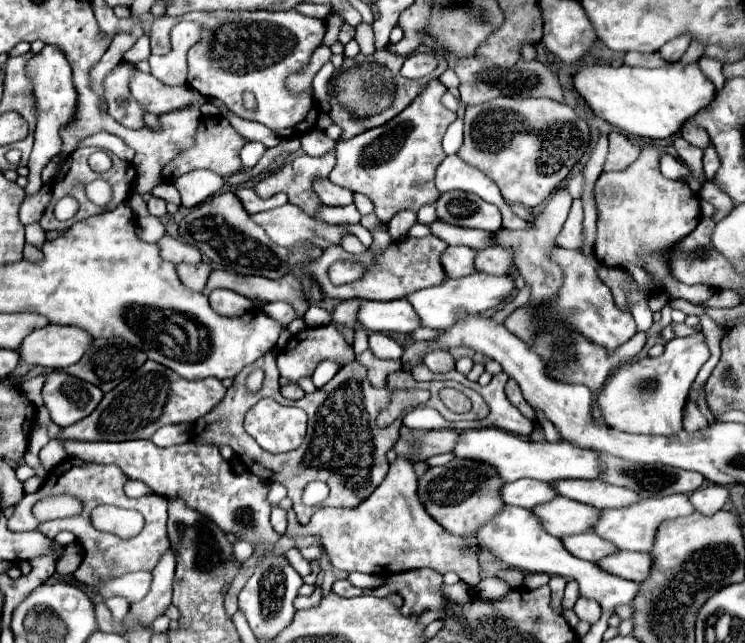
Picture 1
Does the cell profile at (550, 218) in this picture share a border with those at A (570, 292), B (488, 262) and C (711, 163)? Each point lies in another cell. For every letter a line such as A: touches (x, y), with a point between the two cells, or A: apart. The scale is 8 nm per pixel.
A: touches (562, 272)
B: touches (508, 248)
C: apart

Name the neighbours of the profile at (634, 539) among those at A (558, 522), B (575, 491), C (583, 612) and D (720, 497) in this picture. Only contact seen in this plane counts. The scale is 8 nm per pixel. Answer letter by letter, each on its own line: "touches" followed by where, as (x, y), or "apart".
A: touches (597, 522)
B: touches (620, 507)
C: apart
D: touches (691, 502)

